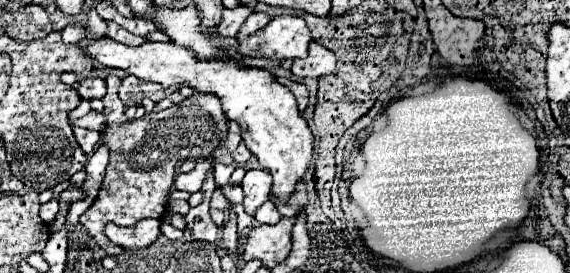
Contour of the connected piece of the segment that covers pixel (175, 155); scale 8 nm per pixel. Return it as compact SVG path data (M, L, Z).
M108 75L106 85L108 91L102 97L102 113L106 115L108 129L106 133L102 133L100 143L110 149L110 163L98 199L80 217L80 223L88 229L88 233L106 253L120 255L124 247L114 245L104 235L106 223L116 223L118 227L132 227L140 219L162 219L168 213L168 195L175 181L178 161L203 157L203 147L206 147L206 155L210 155L212 149L226 141L228 119L222 113L218 97L194 93L190 99L184 99L180 105L174 105L162 113L150 113L142 119L128 121L124 115L124 103L118 97L120 79Z

